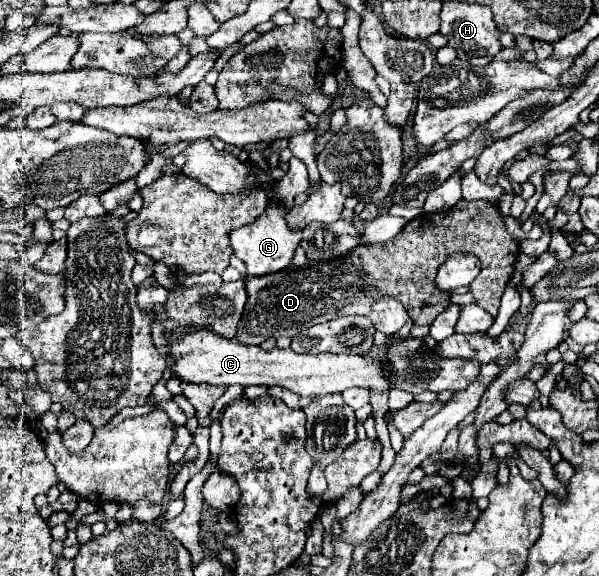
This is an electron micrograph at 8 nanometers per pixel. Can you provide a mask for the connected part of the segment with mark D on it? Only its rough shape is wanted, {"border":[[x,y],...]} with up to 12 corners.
{"border":[[461,199],[345,261],[245,279],[235,339],[367,315],[375,293],[431,325],[451,303],[449,255],[497,315],[519,243],[499,209]]}

